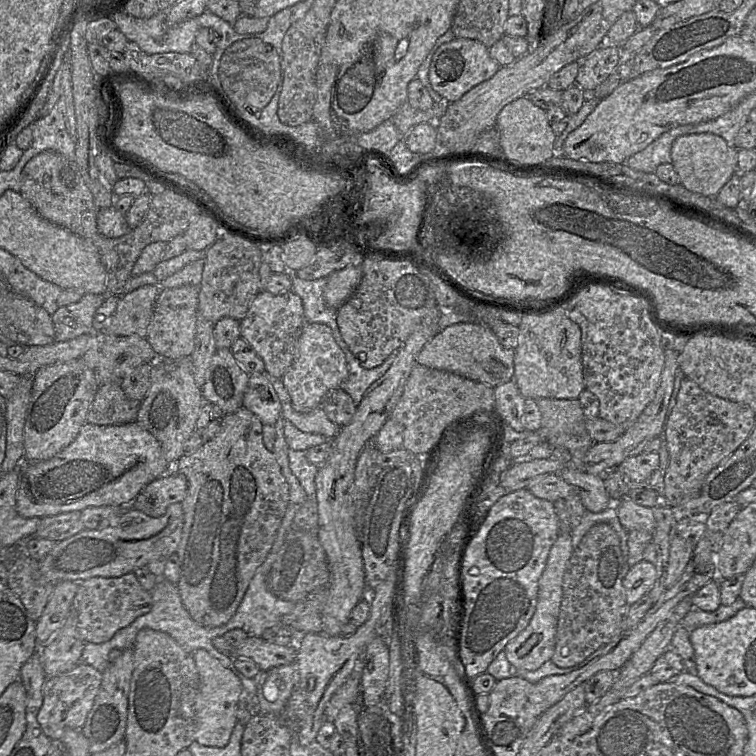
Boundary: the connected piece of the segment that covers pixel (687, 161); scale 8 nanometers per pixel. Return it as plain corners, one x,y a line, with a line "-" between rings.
695,133
679,136
672,144
672,165
680,184
689,191
715,197
725,183
737,172
737,152
720,136
713,133

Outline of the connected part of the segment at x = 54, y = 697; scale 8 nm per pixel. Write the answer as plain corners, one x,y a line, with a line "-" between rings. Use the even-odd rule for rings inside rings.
82,662
60,676
46,678
43,684
42,705
37,714
37,721
43,733
51,739
61,740
66,728
81,730
92,709
101,682
102,673

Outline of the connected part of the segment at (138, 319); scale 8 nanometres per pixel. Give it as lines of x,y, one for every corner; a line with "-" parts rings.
143,285
119,297
109,325
90,335
144,337
152,317
154,302
161,291
159,285

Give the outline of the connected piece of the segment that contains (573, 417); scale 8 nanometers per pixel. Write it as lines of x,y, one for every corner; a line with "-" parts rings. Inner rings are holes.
540,398
536,402
541,413
541,430
533,432
542,432
550,445
567,448
570,452
586,452
594,444
586,429
586,416
578,399

